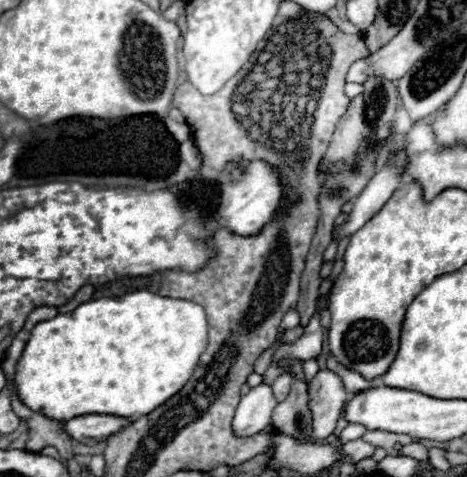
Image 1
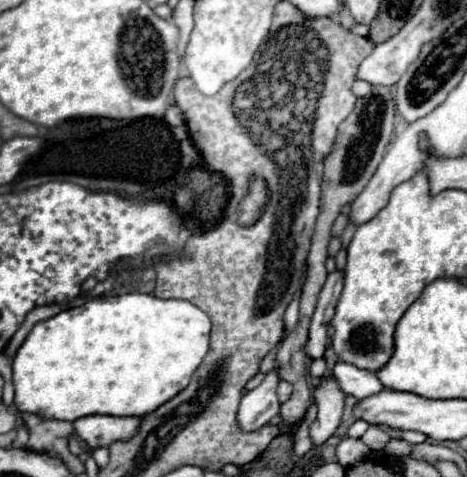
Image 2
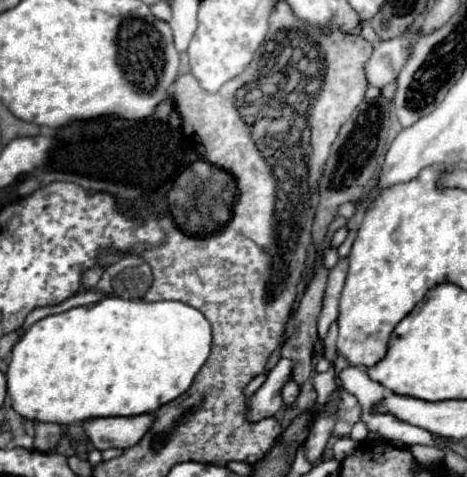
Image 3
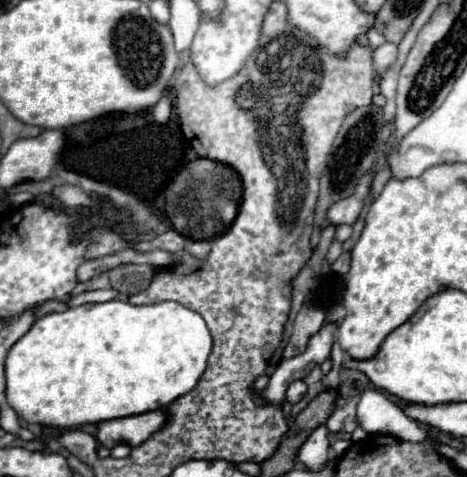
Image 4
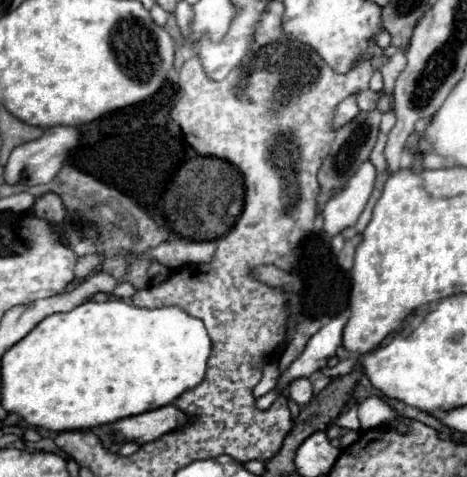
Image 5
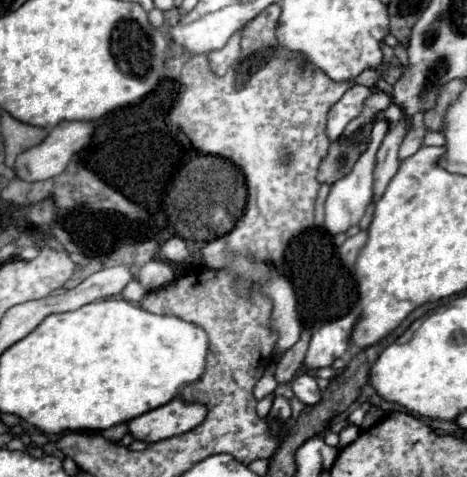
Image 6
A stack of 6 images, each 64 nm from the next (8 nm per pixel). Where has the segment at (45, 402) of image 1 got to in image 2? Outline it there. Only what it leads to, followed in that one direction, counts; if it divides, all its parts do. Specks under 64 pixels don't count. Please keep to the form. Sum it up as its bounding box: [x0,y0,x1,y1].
[12,294,210,422]

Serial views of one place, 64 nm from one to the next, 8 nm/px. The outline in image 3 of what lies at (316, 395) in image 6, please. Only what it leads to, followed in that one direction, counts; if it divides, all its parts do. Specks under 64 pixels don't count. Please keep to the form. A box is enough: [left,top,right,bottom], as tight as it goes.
[282,380,300,406]

